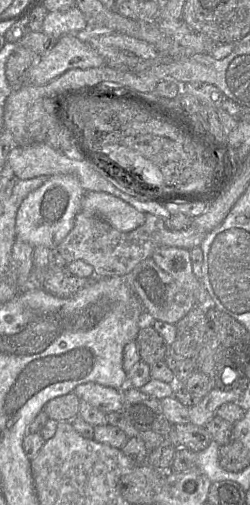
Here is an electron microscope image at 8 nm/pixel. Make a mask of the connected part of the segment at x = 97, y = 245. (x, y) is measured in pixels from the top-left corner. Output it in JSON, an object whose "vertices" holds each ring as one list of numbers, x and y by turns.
{"vertices":[[79,212,76,217,75,217,75,221,74,221,74,226,71,229,71,231,68,233,68,235,64,238,64,240,59,244,59,246,57,247,57,249,51,249,51,250,56,250,56,252,58,252,67,263,71,263,72,261,75,260,83,260,86,263,90,264,93,268,94,268,94,275,96,278,104,278,104,277,122,277,124,278,124,276,126,274,128,274,138,263,140,263,141,261,143,261,146,258,150,258,153,254,153,252,160,247,177,247,177,248,182,248,182,249,187,249,187,250,191,250,194,247,197,247,201,244,201,242,203,241,203,239,205,238,206,234,209,232,204,232,202,230,199,230,193,226,189,226,185,229,179,230,179,231,171,231,169,229,167,229,164,225,164,218,159,217,159,216,155,216,152,214,148,214,145,213,145,222,143,225,141,225,140,227,136,228,133,231,130,232,120,232,116,229,114,229,109,223,107,223,106,221,91,215,91,214,86,214,85,212]]}

